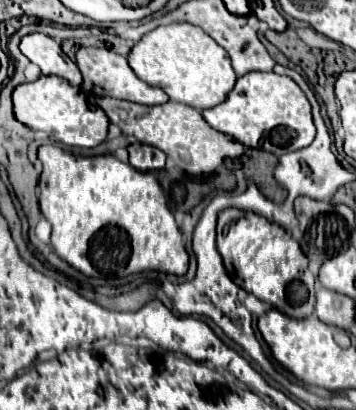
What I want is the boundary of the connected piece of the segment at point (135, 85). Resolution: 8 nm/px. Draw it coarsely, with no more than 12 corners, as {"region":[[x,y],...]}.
{"region":[[80,48],[82,90],[153,106],[168,94],[108,48]]}

